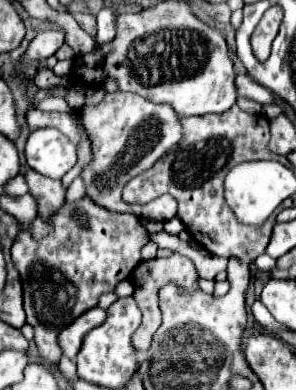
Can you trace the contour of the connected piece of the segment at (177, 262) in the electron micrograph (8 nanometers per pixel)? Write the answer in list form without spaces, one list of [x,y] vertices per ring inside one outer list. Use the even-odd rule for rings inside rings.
[[[173,253],[168,258],[156,257],[152,260],[141,261],[141,263],[135,267],[135,271],[131,273],[131,279],[133,279],[133,283],[135,283],[135,293],[133,293],[133,297],[137,299],[137,303],[139,303],[141,311],[143,311],[143,315],[145,315],[145,317],[143,317],[143,323],[141,323],[141,327],[139,327],[139,331],[135,331],[135,335],[133,335],[133,345],[135,345],[135,349],[143,355],[143,353],[151,347],[151,339],[153,339],[155,331],[159,329],[159,323],[161,323],[161,311],[159,311],[159,307],[157,307],[157,291],[159,291],[163,285],[171,283],[171,281],[175,281],[177,285],[187,287],[187,289],[197,289],[197,287],[199,287],[199,285],[197,285],[197,271],[195,271],[195,265],[191,263],[190,259],[178,253]]]

